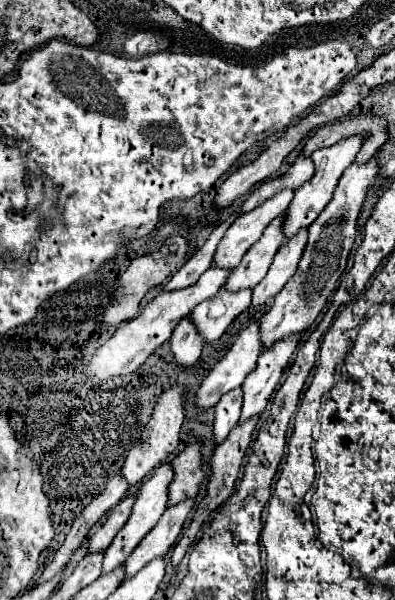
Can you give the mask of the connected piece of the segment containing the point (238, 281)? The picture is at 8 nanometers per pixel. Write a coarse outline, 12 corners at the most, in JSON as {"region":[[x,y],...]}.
{"region":[[282,216],[228,274],[228,292],[254,288],[282,246]]}

